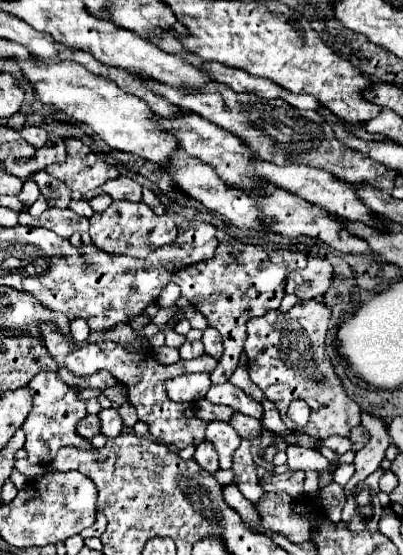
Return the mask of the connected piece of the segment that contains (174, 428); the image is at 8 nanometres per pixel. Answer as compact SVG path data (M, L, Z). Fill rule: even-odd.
M48 325L40 327L40 331L44 335L46 349L50 351L52 359L60 367L66 367L68 371L72 371L78 377L88 377L88 375L94 375L100 369L106 369L116 379L120 379L122 385L126 385L126 389L128 389L128 401L136 407L138 419L148 423L150 433L160 443L174 445L176 449L184 449L188 445L198 445L198 443L204 441L204 421L194 415L192 405L180 405L180 403L174 403L174 401L168 399L166 381L172 379L172 377L178 377L182 373L212 373L216 369L216 363L218 363L216 359L212 359L210 355L204 353L204 355L200 355L200 359L190 359L190 361L180 359L178 363L172 363L172 365L158 365L150 351L128 353L112 341L102 341L102 343L76 347L74 343L64 339L58 331L52 331L52 327L48 327Z

